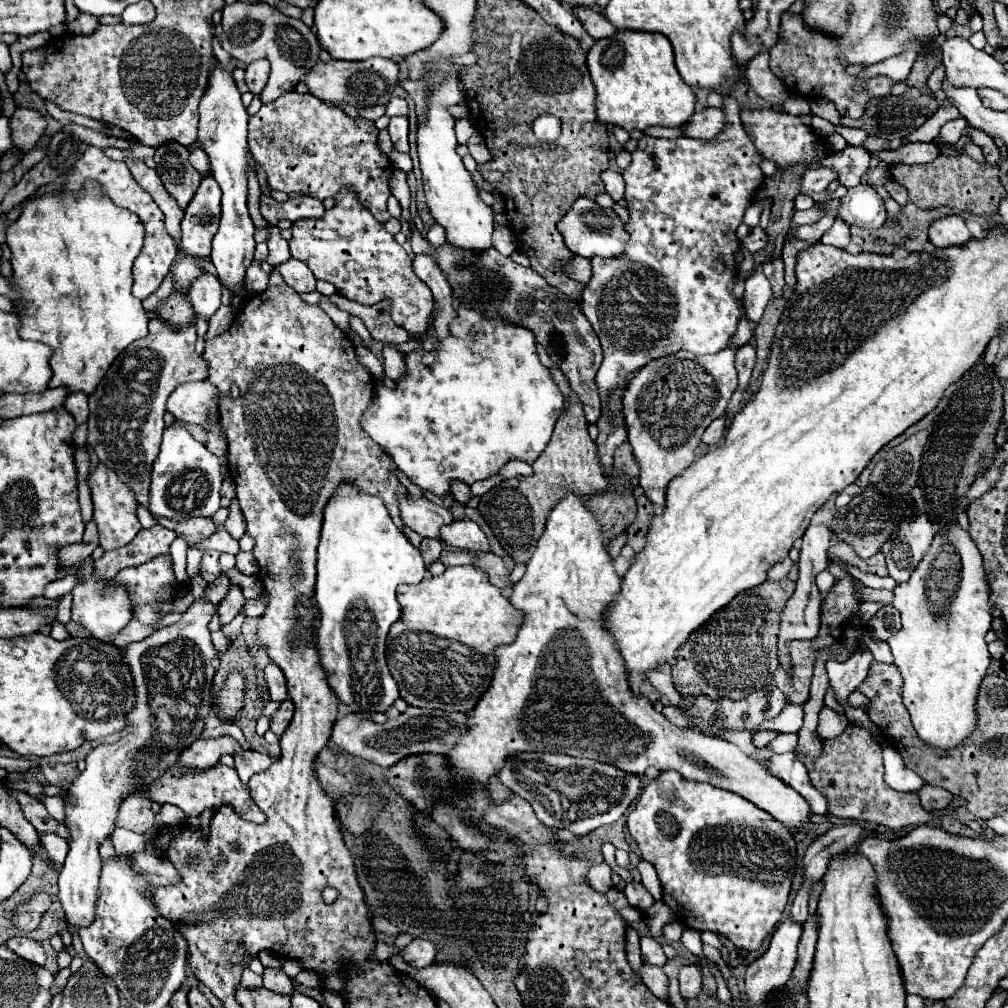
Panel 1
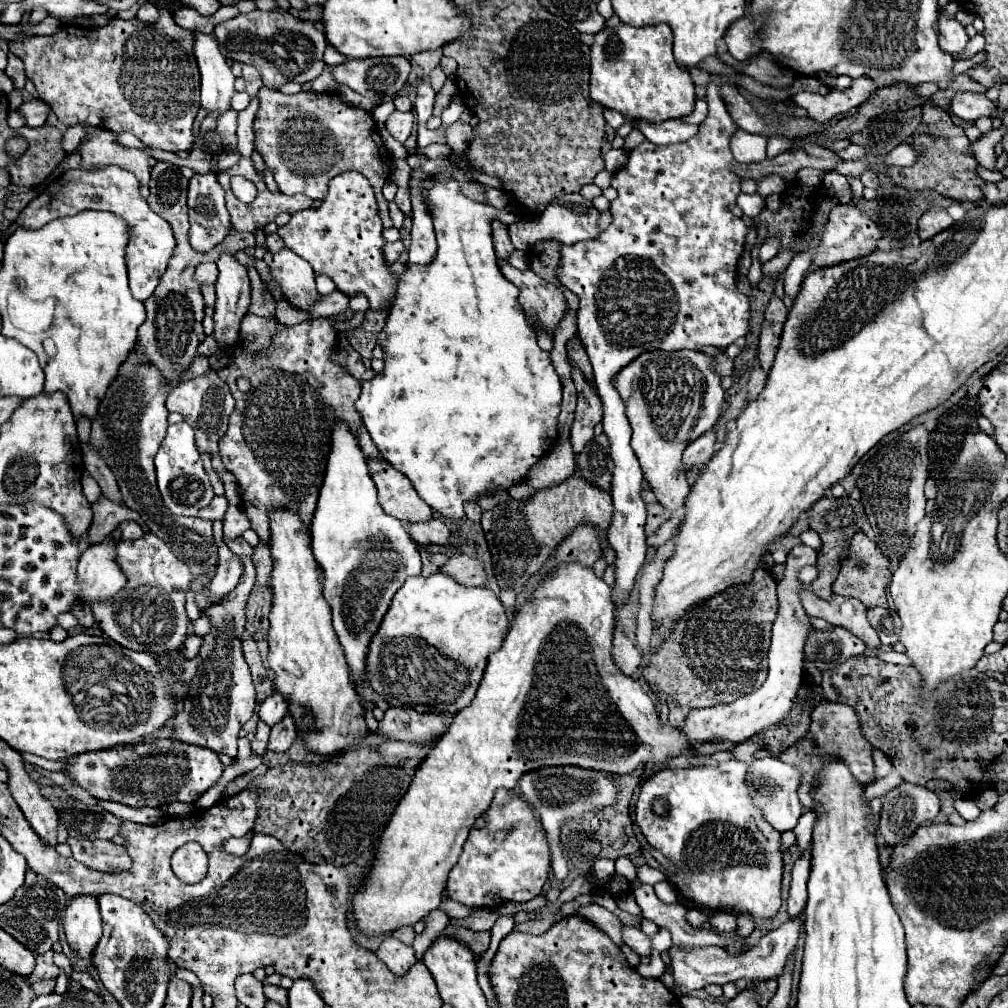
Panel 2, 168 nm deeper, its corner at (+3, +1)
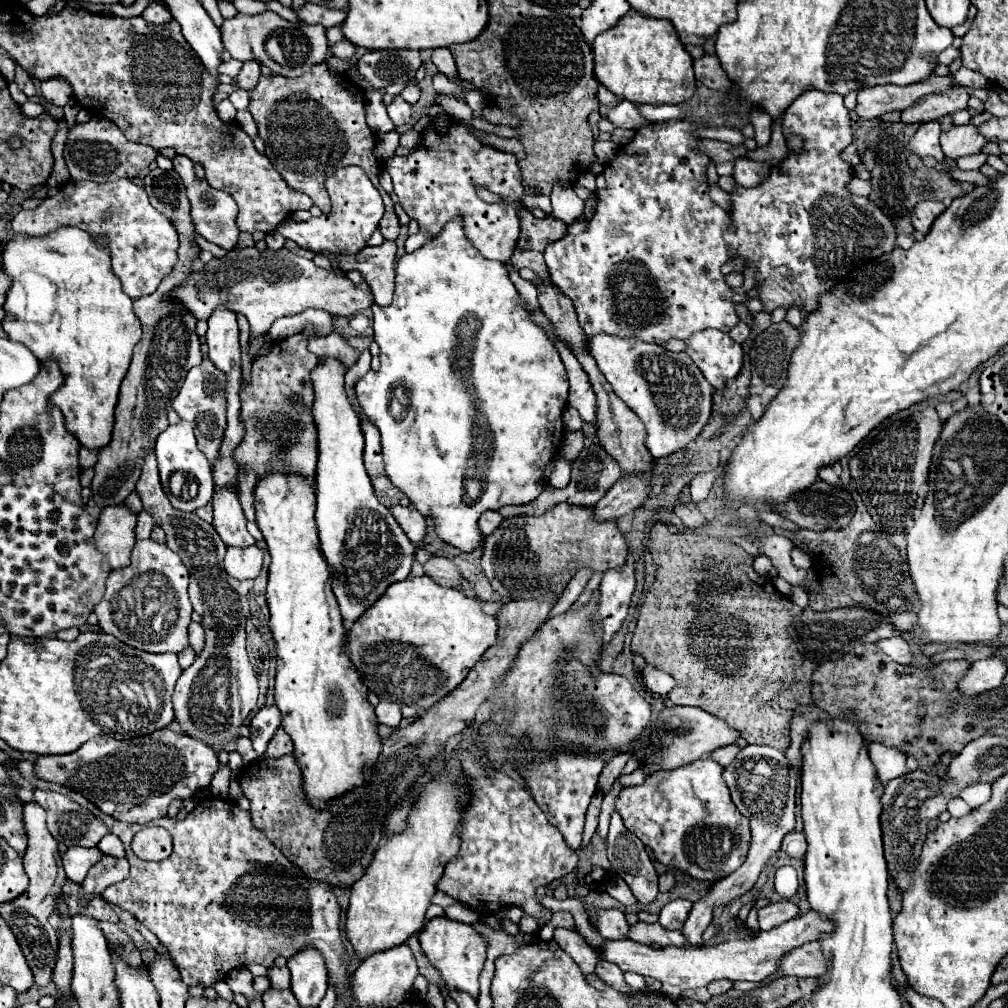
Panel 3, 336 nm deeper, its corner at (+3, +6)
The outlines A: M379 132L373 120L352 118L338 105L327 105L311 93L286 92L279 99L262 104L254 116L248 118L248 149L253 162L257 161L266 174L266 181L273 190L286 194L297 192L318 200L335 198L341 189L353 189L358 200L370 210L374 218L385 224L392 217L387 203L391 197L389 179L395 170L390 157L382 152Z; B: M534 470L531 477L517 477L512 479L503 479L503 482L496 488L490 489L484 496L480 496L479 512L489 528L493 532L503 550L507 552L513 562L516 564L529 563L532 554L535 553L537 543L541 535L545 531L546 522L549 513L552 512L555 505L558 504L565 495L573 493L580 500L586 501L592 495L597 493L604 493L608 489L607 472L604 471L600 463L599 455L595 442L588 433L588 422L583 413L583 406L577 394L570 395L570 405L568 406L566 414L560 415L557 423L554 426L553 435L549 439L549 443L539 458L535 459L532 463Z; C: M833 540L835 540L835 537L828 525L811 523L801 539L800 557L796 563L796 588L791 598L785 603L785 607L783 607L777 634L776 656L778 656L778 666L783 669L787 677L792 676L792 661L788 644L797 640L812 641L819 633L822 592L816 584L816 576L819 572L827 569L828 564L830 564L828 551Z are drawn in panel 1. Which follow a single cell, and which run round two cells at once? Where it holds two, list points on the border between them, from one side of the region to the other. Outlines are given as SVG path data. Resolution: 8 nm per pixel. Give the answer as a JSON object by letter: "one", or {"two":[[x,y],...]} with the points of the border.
{"A":"one","B":"one","C":"one"}

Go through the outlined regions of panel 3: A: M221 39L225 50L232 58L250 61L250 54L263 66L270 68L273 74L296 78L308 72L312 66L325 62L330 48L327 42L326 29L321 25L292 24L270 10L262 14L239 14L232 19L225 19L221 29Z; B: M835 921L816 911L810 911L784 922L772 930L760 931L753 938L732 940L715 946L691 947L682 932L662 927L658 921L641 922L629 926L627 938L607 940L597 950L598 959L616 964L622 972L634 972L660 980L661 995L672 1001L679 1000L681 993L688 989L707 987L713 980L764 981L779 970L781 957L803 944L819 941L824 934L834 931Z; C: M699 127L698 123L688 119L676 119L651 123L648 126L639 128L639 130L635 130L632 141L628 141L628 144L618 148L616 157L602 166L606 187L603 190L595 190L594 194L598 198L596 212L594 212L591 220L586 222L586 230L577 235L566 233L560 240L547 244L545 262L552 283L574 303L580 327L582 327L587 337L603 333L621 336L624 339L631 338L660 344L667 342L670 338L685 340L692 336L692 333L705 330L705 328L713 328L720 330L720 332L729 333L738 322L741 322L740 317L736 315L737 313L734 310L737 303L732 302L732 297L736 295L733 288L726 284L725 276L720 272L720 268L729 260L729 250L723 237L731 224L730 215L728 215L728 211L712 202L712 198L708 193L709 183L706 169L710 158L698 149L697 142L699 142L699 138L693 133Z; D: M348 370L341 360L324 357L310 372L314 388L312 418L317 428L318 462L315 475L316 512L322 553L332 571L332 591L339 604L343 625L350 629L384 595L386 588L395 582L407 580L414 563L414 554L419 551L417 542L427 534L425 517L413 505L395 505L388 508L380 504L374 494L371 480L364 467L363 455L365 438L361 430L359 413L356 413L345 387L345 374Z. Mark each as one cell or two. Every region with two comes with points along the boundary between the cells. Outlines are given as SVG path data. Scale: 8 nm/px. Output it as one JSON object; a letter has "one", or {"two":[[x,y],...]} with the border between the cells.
{"A":"one","B":{"two":[[627,938],[652,946],[688,945]]},"C":"one","D":{"two":[[389,508],[398,527],[415,544]]}}

